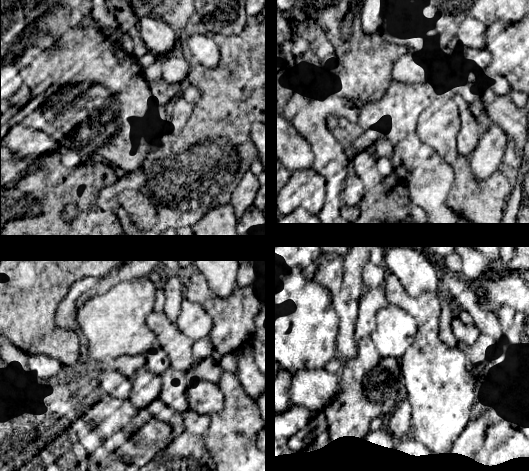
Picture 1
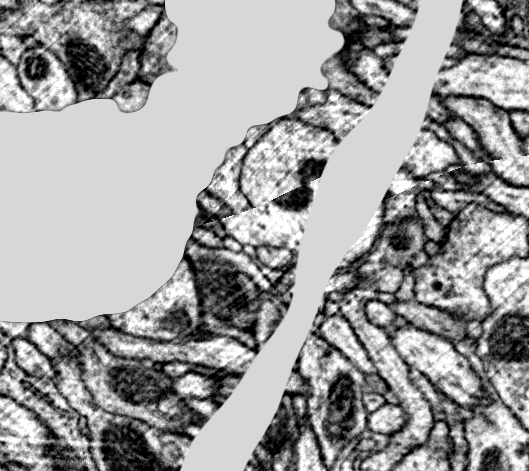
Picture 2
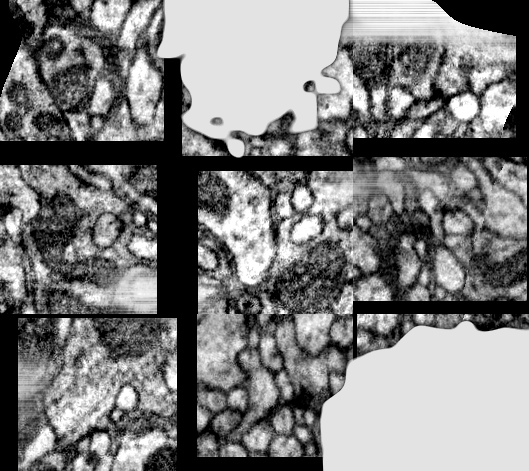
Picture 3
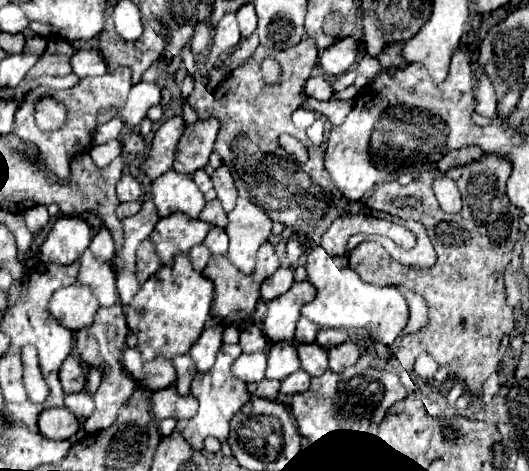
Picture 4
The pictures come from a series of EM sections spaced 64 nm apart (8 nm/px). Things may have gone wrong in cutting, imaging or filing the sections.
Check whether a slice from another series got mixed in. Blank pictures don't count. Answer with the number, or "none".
2

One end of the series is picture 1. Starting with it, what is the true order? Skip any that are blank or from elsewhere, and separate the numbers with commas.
1, 4, 3

